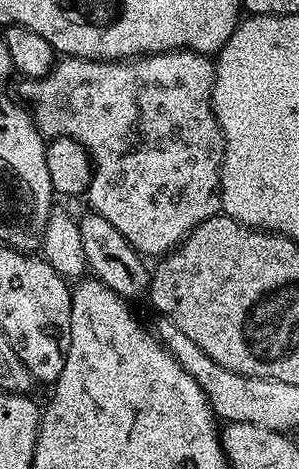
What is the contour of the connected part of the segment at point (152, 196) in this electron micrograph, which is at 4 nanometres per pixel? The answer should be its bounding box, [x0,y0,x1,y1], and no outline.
[17,51,225,256]

